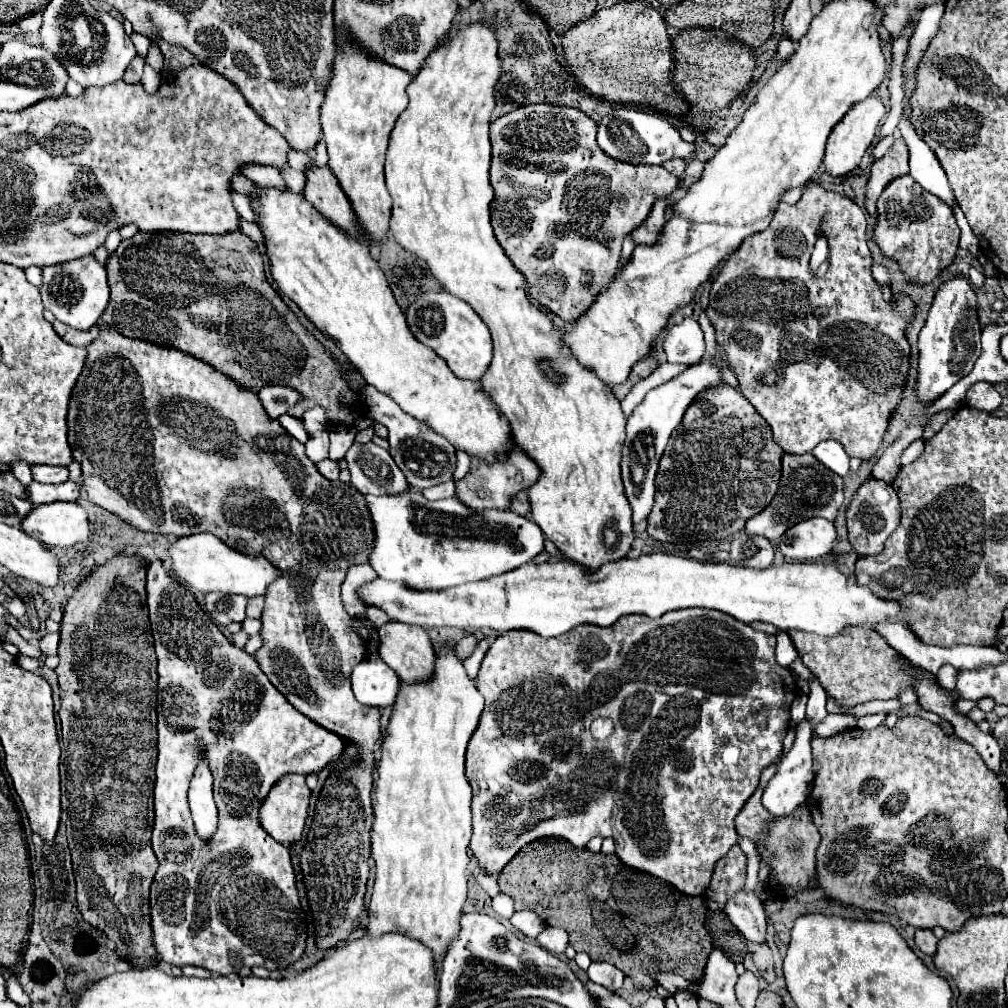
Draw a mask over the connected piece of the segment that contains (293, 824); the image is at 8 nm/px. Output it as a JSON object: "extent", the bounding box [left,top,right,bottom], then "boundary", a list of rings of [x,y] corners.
{"extent":[260,774,310,844],"boundary":[[[298,774],[284,776],[268,794],[260,808],[260,824],[280,844],[298,842],[306,828],[310,788]]]}

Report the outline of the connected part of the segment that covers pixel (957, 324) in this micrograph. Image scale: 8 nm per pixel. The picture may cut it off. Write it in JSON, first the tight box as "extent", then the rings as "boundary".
{"extent":[916,276,982,400],"boundary":[[[954,276],[938,288],[928,312],[928,320],[918,336],[920,368],[916,388],[924,400],[936,400],[960,378],[970,374],[980,356],[980,334],[982,326],[978,320],[976,290],[964,276]]]}

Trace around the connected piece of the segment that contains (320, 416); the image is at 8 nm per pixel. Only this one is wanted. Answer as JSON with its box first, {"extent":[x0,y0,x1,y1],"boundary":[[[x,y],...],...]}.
{"extent":[302,408,326,434],"boundary":[[[312,408],[312,410],[308,410],[308,412],[302,416],[302,422],[304,422],[304,428],[306,428],[308,434],[314,434],[314,432],[322,430],[324,424],[326,424],[324,410],[322,410],[322,408]]]}

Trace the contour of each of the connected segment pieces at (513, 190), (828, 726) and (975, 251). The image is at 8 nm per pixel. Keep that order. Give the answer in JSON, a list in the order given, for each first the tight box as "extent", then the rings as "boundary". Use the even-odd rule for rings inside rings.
[{"extent":[490,106,680,324],"boundary":[[[522,106],[492,122],[490,142],[490,184],[494,188],[490,208],[494,234],[512,264],[526,276],[528,296],[572,324],[614,280],[624,238],[646,222],[656,200],[670,200],[680,178],[664,166],[628,164],[606,156],[596,142],[596,122],[582,110],[566,106]]]},{"extent":[816,714,858,736],"boundary":[[[828,714],[822,722],[822,726],[816,728],[816,736],[832,736],[832,734],[840,734],[842,730],[850,730],[850,728],[856,728],[856,722],[858,722],[858,716],[852,716],[852,714]]]},{"extent":[953,205,982,258],"boundary":[[[958,205],[954,206],[953,214],[961,230],[959,247],[967,250],[968,252],[970,252],[978,258],[982,254],[979,247],[978,238],[972,232],[964,213]]]}]

